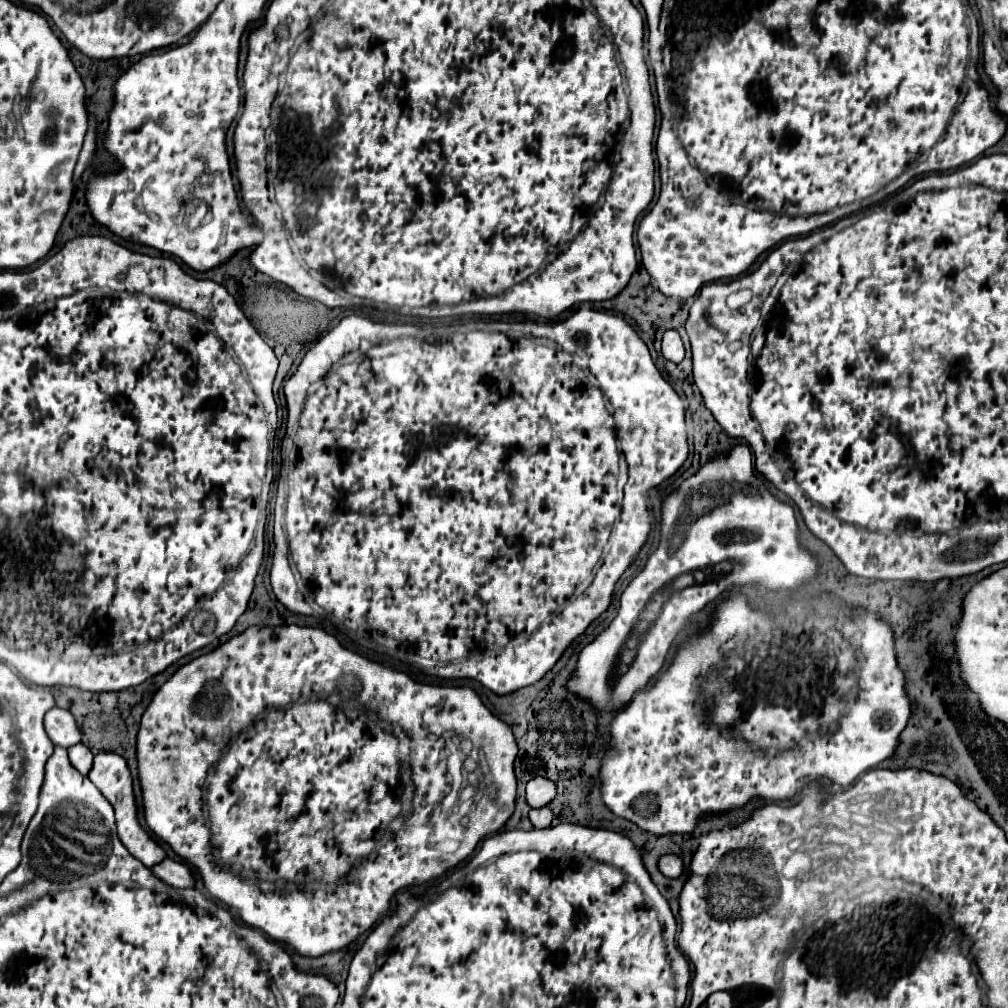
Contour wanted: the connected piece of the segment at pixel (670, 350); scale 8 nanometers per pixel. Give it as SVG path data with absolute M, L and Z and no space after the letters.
M666 331L664 339L662 339L662 353L666 359L674 361L674 363L682 363L684 359L684 343L678 335L678 331Z

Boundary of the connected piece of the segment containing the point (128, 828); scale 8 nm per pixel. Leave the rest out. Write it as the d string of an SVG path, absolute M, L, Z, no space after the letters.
M98 753L94 755L94 765L88 773L90 781L98 787L98 791L112 803L114 811L116 811L116 825L118 825L118 837L124 843L124 847L136 857L140 859L146 867L152 867L156 861L164 859L166 853L164 849L160 849L160 845L140 827L138 817L136 817L136 803L134 803L134 793L132 793L132 777L128 771L126 761L116 755L116 753Z

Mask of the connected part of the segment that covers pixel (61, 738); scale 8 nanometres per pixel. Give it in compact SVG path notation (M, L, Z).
M52 707L44 717L44 727L54 745L68 749L68 747L80 743L80 731L76 727L76 721L74 721L72 713L66 709Z

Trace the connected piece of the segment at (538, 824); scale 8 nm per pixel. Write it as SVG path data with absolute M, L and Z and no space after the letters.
M540 807L540 809L532 809L530 811L530 821L536 829L544 829L544 827L550 827L552 825L552 811L548 807Z

